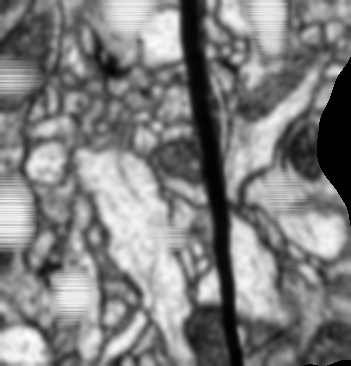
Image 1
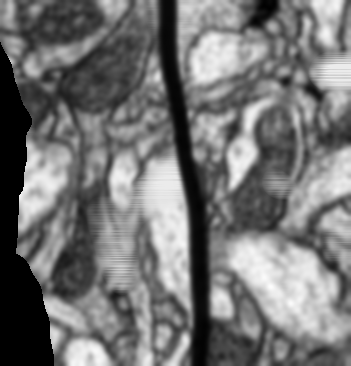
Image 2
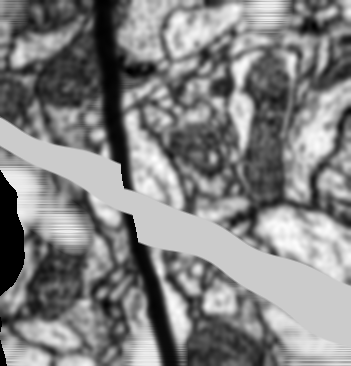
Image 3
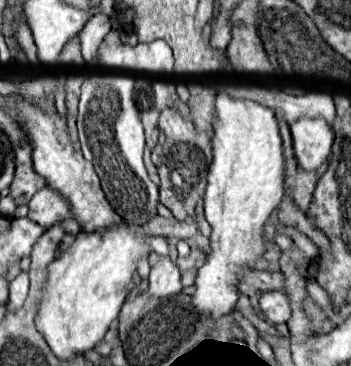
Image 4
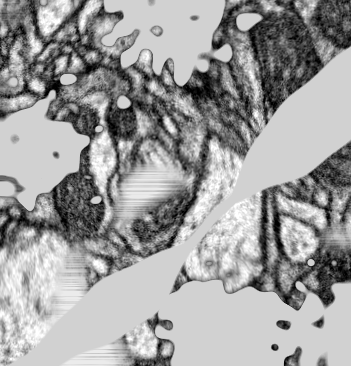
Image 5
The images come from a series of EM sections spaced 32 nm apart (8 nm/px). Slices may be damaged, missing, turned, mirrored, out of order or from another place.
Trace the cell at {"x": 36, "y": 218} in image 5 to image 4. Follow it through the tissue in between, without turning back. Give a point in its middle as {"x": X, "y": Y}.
{"x": 55, "y": 157}

